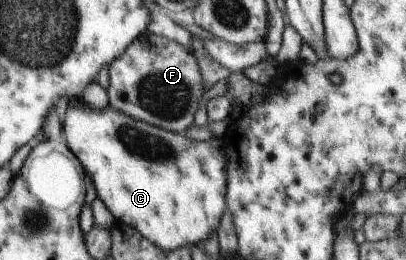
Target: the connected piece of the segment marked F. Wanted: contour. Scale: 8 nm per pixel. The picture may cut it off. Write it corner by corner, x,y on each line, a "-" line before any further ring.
144,32
108,66
108,105
133,119
181,134
191,126
204,85
192,52
163,36

